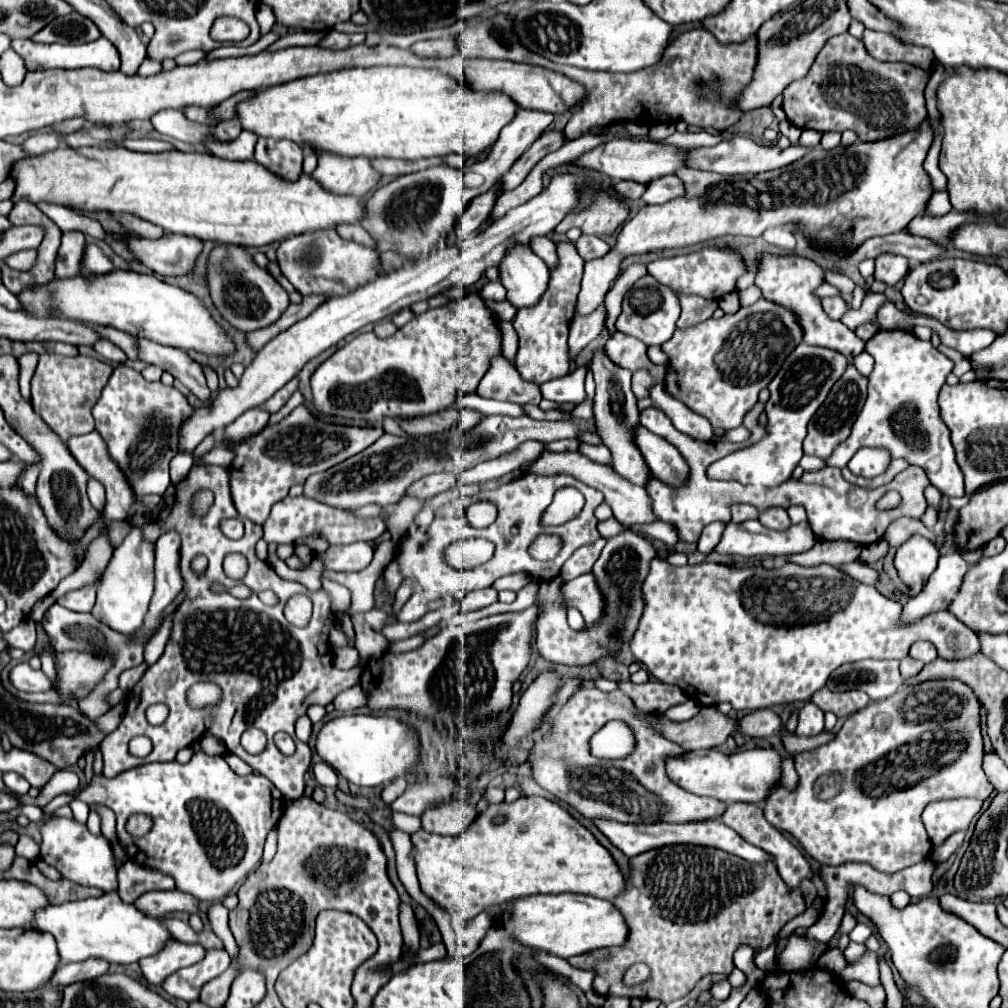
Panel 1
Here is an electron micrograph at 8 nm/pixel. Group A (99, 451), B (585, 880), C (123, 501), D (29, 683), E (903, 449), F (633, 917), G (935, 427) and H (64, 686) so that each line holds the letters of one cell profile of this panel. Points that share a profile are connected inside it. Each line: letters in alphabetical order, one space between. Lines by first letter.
A C
B
D
E G
F
H

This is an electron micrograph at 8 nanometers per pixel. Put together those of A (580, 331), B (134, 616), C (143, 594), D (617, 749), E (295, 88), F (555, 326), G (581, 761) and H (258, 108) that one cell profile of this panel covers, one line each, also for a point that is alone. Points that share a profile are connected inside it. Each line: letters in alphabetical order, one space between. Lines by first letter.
A
B C
D
E H
F
G

